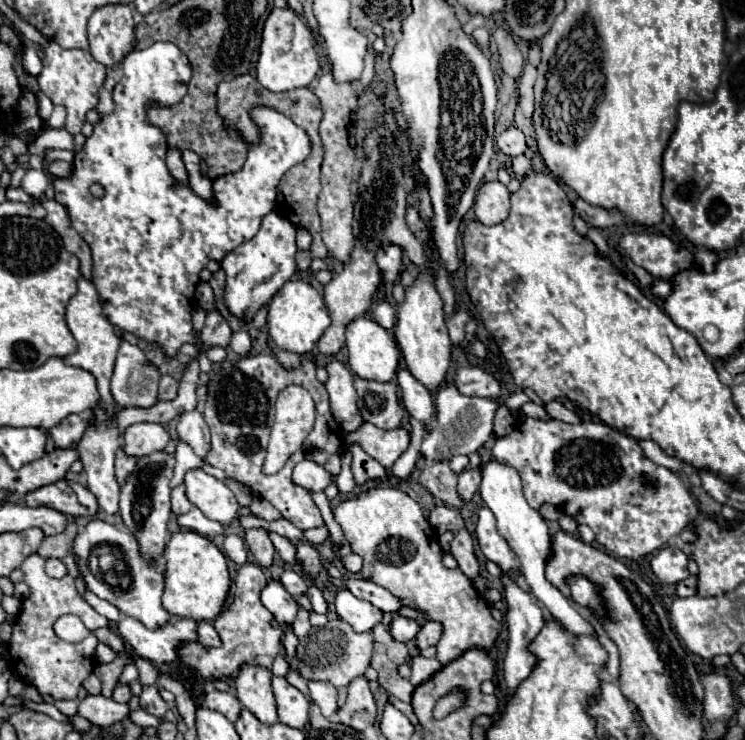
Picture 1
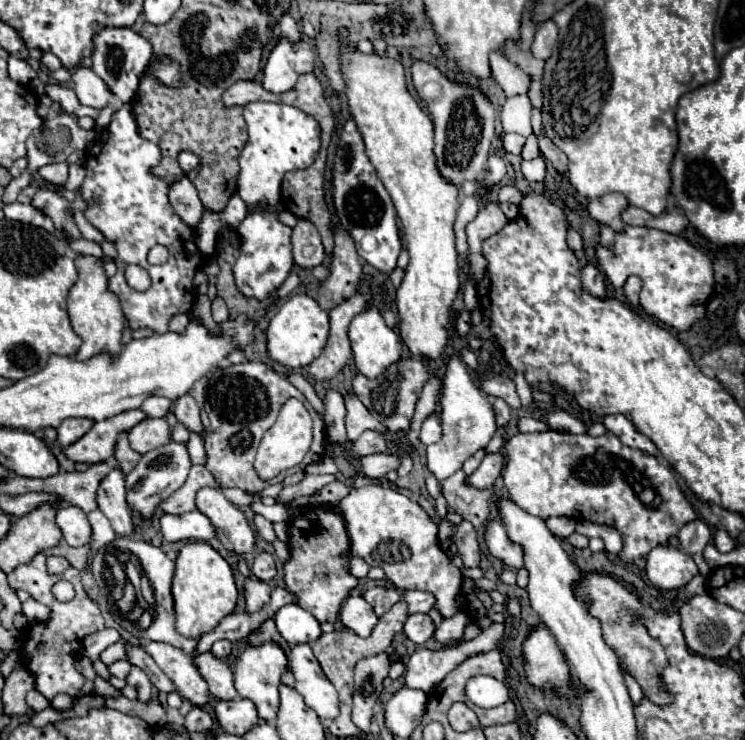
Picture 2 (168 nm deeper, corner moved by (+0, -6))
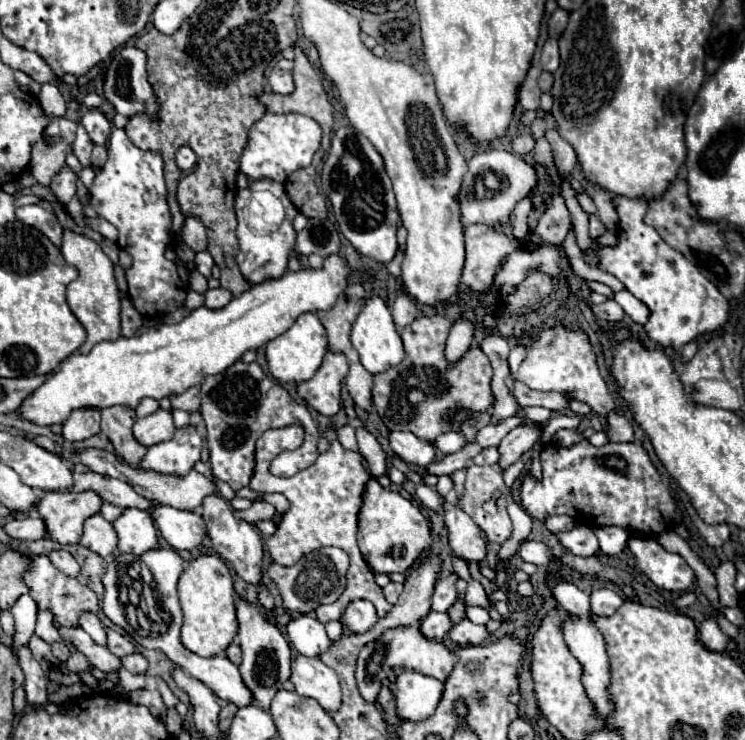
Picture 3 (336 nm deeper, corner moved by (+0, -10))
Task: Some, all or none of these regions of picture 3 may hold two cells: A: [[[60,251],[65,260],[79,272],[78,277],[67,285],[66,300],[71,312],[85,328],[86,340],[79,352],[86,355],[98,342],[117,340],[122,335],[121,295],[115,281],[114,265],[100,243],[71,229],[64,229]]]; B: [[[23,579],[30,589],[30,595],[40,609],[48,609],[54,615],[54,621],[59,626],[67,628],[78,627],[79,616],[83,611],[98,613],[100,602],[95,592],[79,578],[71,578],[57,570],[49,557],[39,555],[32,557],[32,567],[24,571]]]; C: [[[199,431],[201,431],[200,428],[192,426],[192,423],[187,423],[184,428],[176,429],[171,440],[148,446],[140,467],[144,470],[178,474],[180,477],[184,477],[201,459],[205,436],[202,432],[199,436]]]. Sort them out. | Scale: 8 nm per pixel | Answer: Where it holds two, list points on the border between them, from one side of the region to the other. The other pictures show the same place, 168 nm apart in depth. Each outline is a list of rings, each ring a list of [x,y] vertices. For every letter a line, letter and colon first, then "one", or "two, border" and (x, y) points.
A: one
B: one
C: one

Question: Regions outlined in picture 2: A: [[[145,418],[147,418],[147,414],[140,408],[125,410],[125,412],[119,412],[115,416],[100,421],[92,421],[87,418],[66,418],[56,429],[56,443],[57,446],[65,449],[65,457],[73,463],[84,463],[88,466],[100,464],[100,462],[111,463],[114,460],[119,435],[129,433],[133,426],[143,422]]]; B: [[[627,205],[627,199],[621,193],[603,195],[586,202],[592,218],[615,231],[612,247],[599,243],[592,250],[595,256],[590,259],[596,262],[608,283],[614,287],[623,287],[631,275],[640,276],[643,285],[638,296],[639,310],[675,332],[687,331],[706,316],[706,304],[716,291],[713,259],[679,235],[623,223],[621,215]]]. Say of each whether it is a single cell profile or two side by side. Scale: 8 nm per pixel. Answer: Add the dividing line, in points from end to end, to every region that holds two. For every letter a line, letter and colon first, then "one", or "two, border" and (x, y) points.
A: two, border (94, 421), (81, 437), (64, 448)
B: one

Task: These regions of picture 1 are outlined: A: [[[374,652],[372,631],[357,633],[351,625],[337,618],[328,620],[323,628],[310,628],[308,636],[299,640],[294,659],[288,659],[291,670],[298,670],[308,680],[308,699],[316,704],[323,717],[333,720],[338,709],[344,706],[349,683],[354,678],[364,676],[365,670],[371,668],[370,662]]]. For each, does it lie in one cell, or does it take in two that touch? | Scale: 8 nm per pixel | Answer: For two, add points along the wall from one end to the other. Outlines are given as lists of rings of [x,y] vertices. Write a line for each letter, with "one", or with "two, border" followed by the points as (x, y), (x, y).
A: two, border (308, 680), (319, 679), (328, 681), (336, 689), (336, 704), (338, 708)

